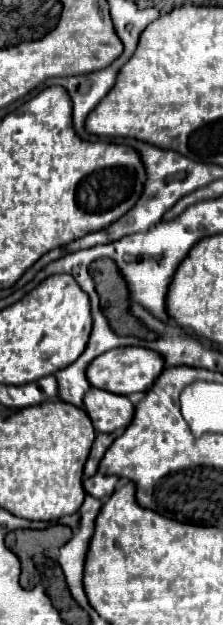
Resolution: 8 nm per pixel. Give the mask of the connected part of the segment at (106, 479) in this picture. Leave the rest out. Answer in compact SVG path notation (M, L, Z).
M93 475L89 479L83 479L83 489L87 495L91 497L97 497L97 499L107 499L113 491L115 491L115 483L117 483L117 477L115 475Z

